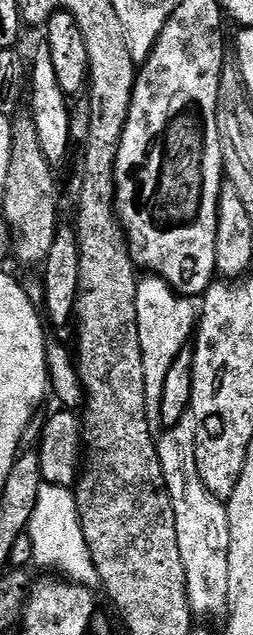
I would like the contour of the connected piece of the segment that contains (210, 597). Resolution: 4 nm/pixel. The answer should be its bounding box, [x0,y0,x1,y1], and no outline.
[156,422,230,616]

